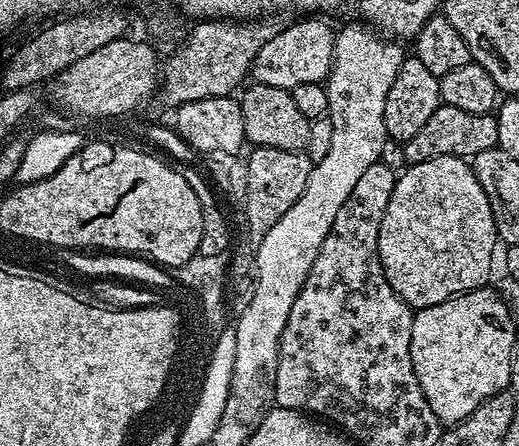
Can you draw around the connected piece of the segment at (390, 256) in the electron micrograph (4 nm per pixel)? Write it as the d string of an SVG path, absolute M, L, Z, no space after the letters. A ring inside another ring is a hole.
M439 155L435 159L427 159L423 163L409 165L398 176L395 187L391 191L391 199L387 199L387 211L383 211L383 223L379 223L379 259L383 263L383 271L387 275L387 283L397 292L402 299L414 310L426 309L435 303L443 303L448 297L459 297L463 293L470 293L473 289L480 289L486 284L489 272L493 269L493 252L499 246L495 219L491 211L491 203L487 199L487 191L479 187L479 179L475 179L472 164L464 157Z

